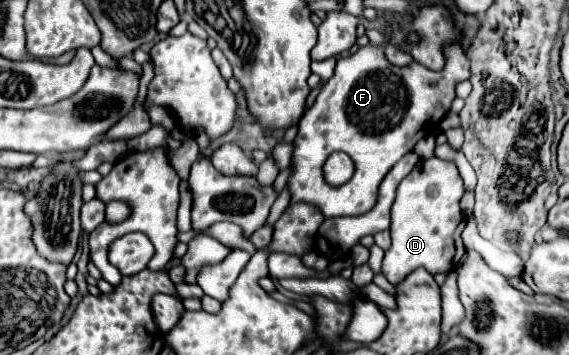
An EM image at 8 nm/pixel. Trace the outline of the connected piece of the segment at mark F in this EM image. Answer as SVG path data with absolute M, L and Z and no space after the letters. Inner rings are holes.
M390 24L384 32L384 42L380 46L368 44L354 52L348 58L338 58L334 76L322 86L320 94L316 96L316 102L304 112L304 116L298 122L298 134L294 140L294 152L292 152L292 172L288 178L288 192L290 202L306 202L316 206L324 218L336 218L336 216L360 216L366 214L378 198L378 186L384 180L384 176L390 172L390 168L408 152L414 150L416 142L424 138L430 132L430 126L448 114L452 100L454 100L454 86L462 80L470 78L470 62L466 58L466 52L462 44L446 44L444 46L444 68L434 72L420 62L410 62L408 66L394 66L386 60L384 48L390 40L390 34L400 28L398 24ZM332 152L346 152L354 162L354 176L342 184L342 186L330 186L324 180L322 166L328 160Z

